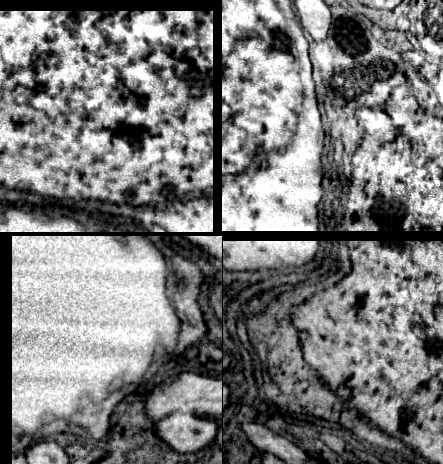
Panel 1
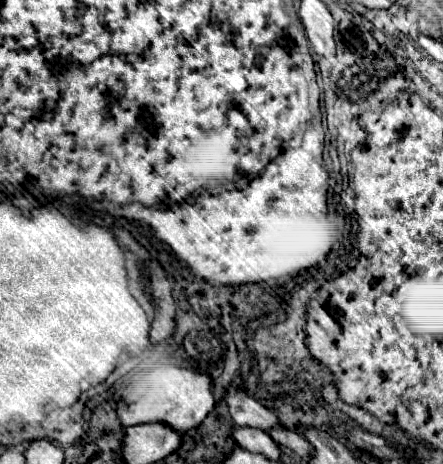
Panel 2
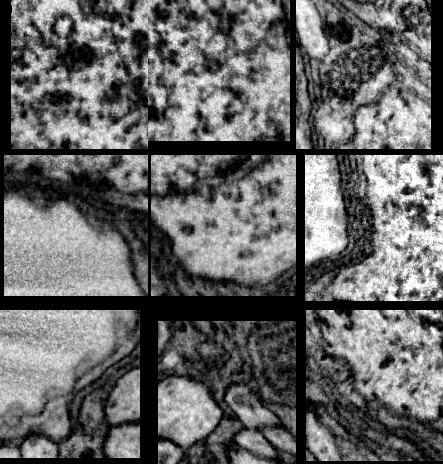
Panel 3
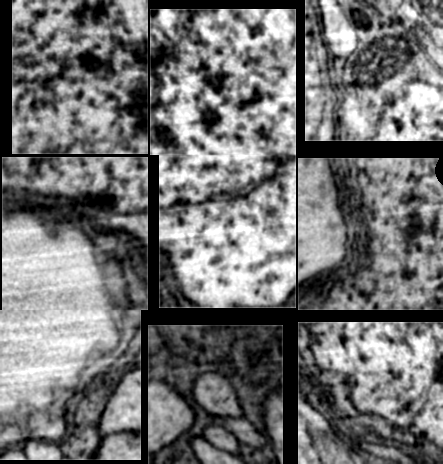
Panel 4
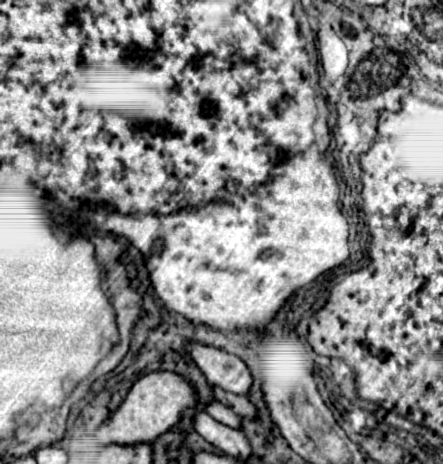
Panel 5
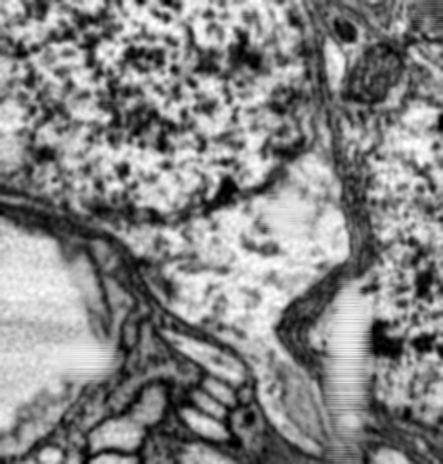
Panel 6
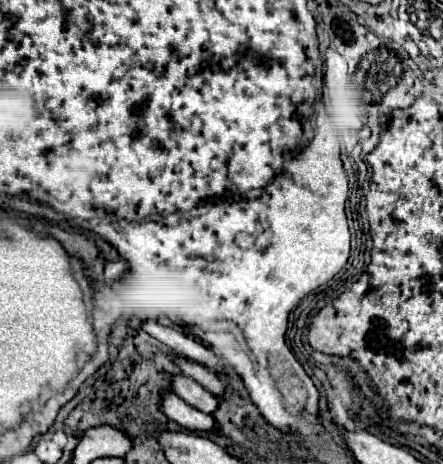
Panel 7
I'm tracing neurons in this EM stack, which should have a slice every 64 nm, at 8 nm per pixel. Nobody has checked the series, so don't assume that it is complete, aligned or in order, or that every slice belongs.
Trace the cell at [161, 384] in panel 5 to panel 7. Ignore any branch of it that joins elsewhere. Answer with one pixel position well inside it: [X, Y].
[106, 442]

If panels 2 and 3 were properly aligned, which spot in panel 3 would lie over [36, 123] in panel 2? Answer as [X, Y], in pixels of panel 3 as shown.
[46, 117]

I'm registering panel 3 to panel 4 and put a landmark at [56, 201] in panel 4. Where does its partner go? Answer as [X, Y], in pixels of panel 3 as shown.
[59, 185]

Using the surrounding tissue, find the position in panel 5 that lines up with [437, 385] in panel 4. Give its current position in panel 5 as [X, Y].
[435, 373]

